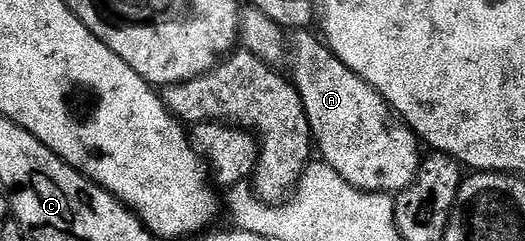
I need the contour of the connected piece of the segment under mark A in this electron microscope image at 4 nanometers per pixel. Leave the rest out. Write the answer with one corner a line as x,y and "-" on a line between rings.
309,30
294,31
292,36
293,41
289,40
287,44
288,59
291,65
293,64
291,82
301,95
316,151
321,151
320,159
335,169
348,184
364,192
401,194
412,188
423,159
418,135
397,116
389,103
364,78
355,75
352,69
336,56
328,44
318,37
317,41

